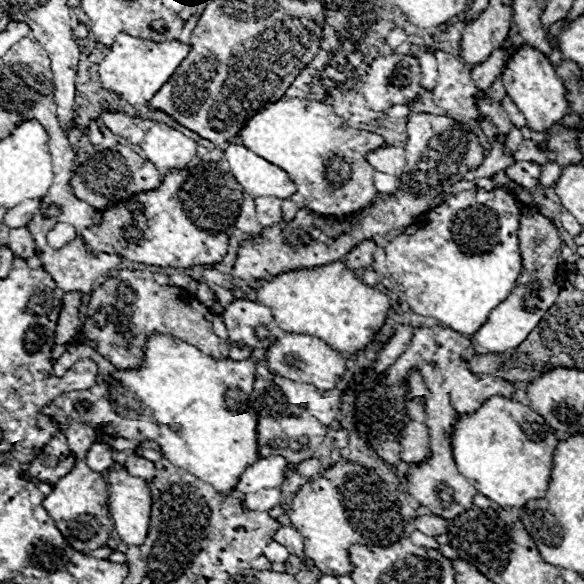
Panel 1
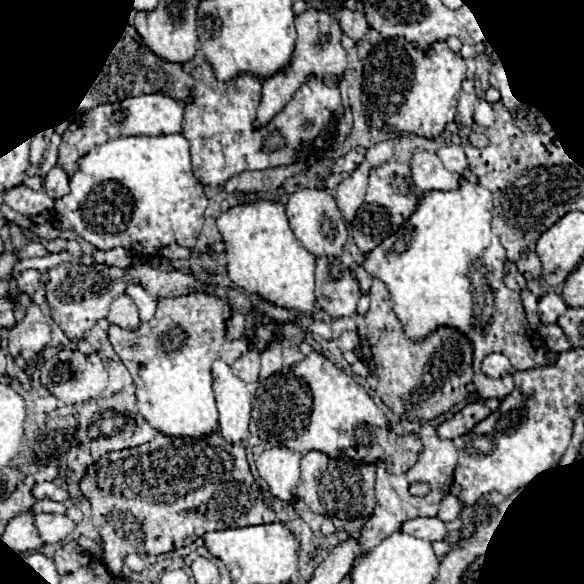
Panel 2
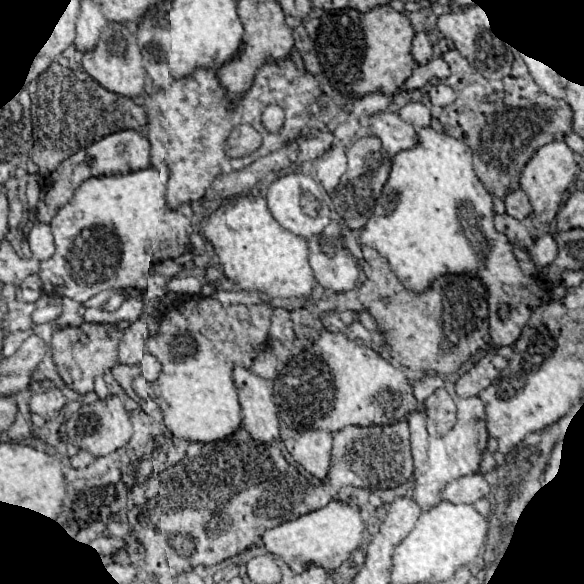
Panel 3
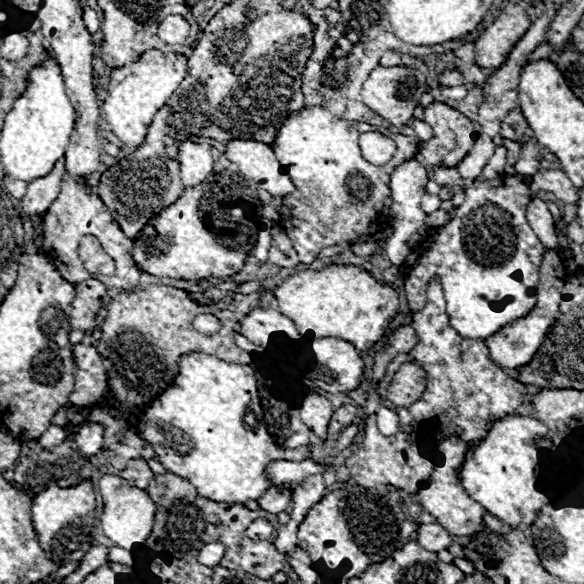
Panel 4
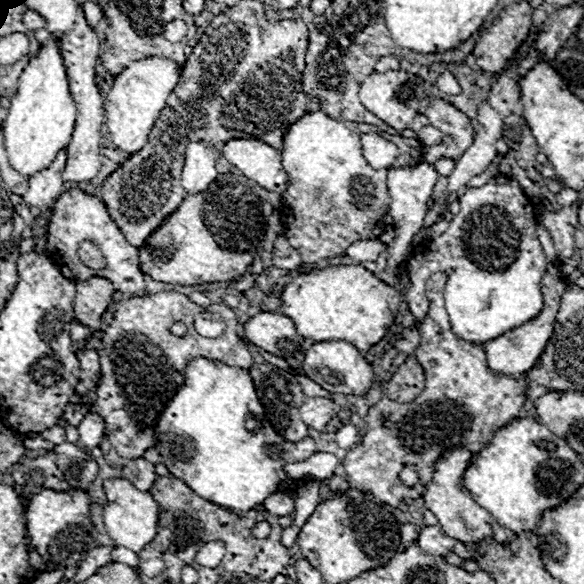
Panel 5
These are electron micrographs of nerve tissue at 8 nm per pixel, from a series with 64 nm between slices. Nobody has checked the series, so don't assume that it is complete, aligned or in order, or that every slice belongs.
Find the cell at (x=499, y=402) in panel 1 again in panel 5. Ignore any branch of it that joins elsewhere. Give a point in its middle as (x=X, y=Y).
(x=511, y=478)

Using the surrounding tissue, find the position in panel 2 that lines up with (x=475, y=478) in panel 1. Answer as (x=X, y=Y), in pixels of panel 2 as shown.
(x=289, y=35)

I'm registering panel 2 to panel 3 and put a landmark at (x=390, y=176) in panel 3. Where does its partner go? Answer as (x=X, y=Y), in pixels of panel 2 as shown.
(x=410, y=208)

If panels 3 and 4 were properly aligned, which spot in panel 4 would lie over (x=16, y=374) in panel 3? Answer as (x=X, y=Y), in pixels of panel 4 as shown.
(x=494, y=91)

